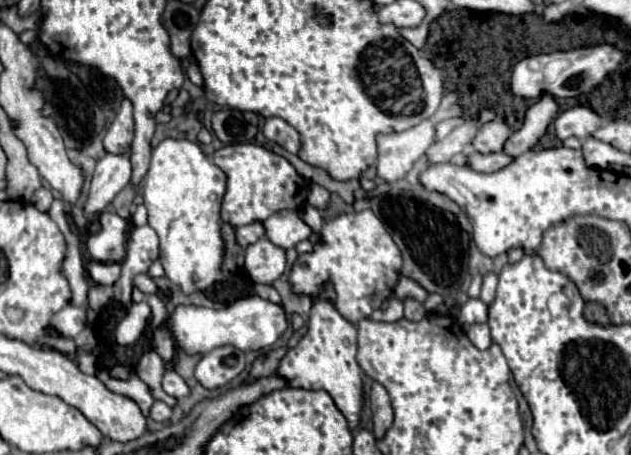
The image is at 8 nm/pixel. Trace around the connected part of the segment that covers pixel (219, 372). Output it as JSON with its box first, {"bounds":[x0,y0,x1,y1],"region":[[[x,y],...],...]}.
{"bounds":[195,345,245,389],"region":[[[223,345],[205,353],[197,367],[195,377],[207,389],[217,389],[227,385],[245,369],[245,353],[235,349],[233,345]]]}

